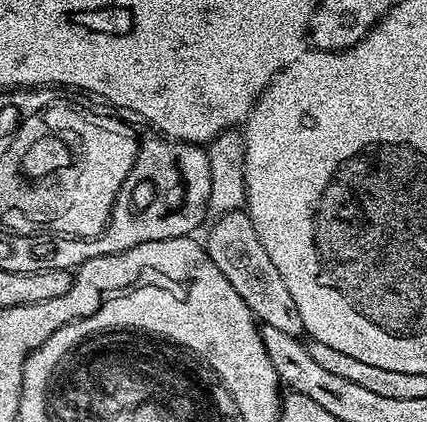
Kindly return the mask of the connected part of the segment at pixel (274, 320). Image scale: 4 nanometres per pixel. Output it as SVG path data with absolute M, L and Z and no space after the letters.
M239 210L224 212L210 228L210 233L204 239L206 253L216 262L216 270L228 278L232 290L244 298L248 310L255 320L275 330L281 330L295 338L303 335L300 314L292 302L292 294L288 294L288 286L284 286L284 278L280 278L280 270L272 258L268 258L268 250L264 250L264 242L260 242L260 234L256 234L256 226L252 226L249 212Z

